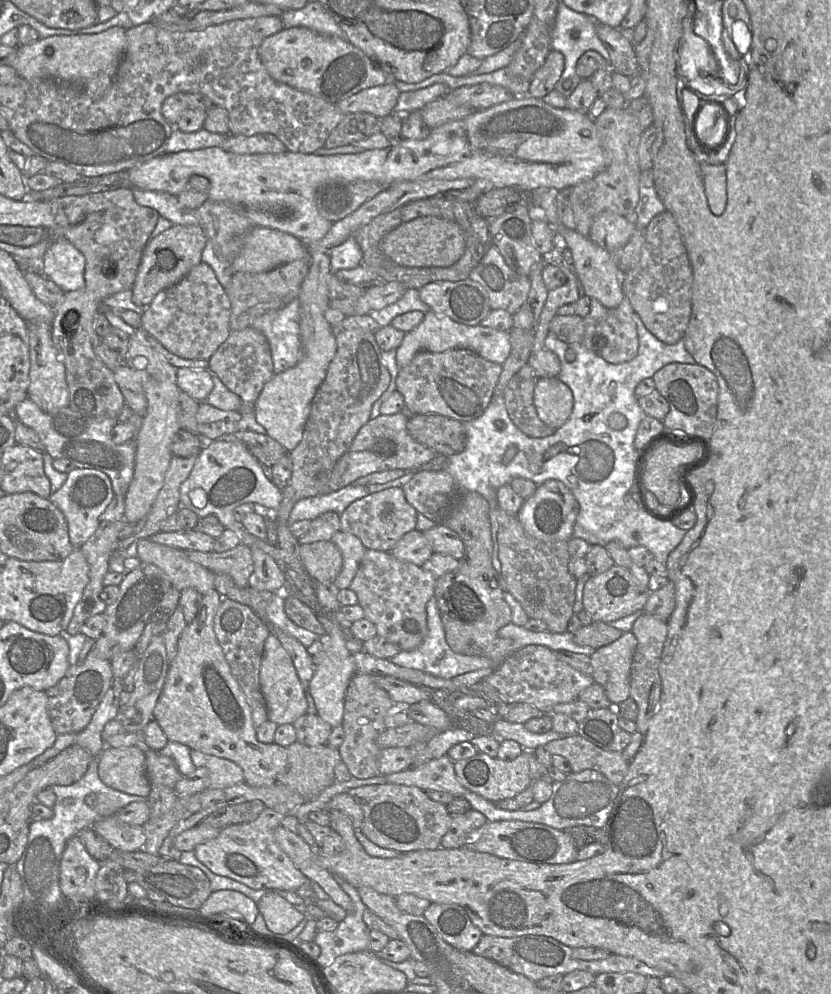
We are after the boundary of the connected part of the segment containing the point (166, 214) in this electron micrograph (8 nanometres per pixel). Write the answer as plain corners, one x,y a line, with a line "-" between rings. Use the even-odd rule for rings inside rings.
133,188
132,191
136,203
156,210
160,216
168,219
173,225
197,225
204,230
206,244
201,254
201,261
212,268
218,281
226,289
233,275
232,263
241,250
244,236
253,227
251,221
223,202
213,202
207,199
199,208
187,209
179,204
176,196
169,193
139,188

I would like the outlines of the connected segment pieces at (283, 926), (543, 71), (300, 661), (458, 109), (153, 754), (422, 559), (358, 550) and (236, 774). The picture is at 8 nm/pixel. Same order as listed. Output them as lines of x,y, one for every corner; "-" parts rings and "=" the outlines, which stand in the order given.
267,893
258,902
267,928
276,935
287,934
304,919
304,914
276,893
=
551,50
543,65
535,72
529,82
529,96
542,99
555,89
557,81
564,70
564,56
561,52
=
270,625
269,627
271,633
279,639
284,649
290,655
297,675
301,681
303,690
309,691
309,683
314,675
316,667
307,652
307,648
303,646
295,637
=
445,96
439,97
420,110
422,119
429,129
435,129
446,122
460,120
471,115
475,110
461,104
453,104
=
148,749
145,753
145,772
150,785
170,789
174,789
182,778
174,759
161,755
153,749
=
412,530
403,535
390,551
400,560
422,566
434,554
434,551
422,531
=
342,530
336,532
331,541
340,550
343,558
342,569
334,583
339,590
350,588
366,548
357,536
=
191,750
190,757
196,768
207,768
210,773
210,789
221,789
244,782
240,766
231,760

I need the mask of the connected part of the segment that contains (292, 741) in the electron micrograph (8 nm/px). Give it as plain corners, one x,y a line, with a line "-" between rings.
292,724
278,725
274,742
287,748
288,766
279,776
279,783
298,792
304,798
317,796
323,789
335,783
335,767
342,761
339,749
328,744
307,746
297,741
297,733

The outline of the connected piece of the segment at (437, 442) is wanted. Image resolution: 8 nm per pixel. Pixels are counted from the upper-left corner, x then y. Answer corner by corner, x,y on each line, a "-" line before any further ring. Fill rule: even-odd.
417,414
407,420
407,430
417,442
449,457
461,452
466,444
464,424
439,414

